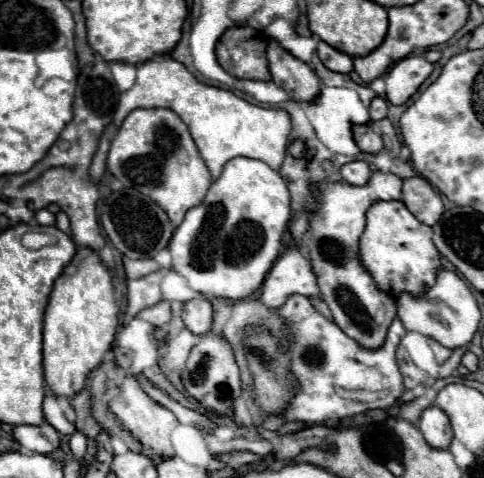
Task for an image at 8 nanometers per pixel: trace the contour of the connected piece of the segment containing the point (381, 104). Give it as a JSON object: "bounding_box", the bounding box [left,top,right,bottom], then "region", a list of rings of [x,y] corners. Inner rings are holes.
{"bounding_box":[370,96,388,120],"region":[[[376,96],[372,100],[372,104],[370,104],[370,118],[372,120],[382,120],[382,118],[386,118],[386,110],[388,110],[386,100],[380,98],[380,96]]]}

